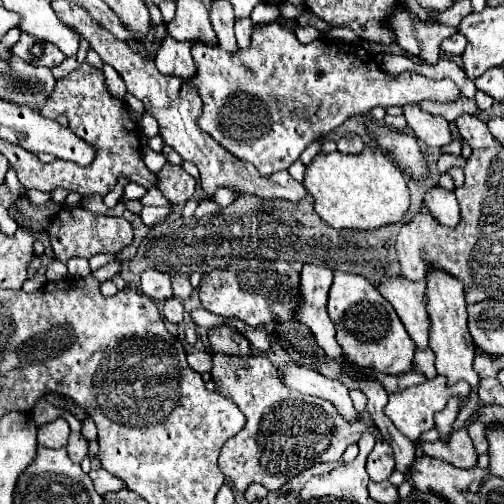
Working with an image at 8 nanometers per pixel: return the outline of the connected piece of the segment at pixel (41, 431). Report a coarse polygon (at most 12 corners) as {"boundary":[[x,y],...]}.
{"boundary":[[58,418],[38,428],[46,448],[66,448],[70,426]]}

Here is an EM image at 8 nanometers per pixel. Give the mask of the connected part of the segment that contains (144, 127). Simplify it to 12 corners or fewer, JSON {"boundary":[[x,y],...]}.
{"boundary":[[148,113],[139,127],[149,139],[159,134],[157,120]]}

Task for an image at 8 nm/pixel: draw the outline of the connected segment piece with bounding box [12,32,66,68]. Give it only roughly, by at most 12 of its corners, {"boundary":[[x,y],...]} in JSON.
{"boundary":[[22,32],[12,54],[26,62],[58,66],[66,58],[54,44]]}

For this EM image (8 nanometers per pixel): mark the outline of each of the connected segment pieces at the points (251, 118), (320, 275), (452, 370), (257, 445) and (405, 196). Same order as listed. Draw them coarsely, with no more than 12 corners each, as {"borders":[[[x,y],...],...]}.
{"borders":[[[254,24],[192,42],[198,126],[262,176],[374,106],[460,96]],[[304,264],[296,318],[328,358],[344,352],[326,310],[332,268]],[[428,268],[430,348],[448,386],[478,392],[464,284]],[[214,354],[216,392],[246,426],[222,446],[234,490],[278,492],[364,432],[286,388],[266,356]],[[320,152],[304,188],[332,228],[400,222],[406,180],[380,152]]]}

